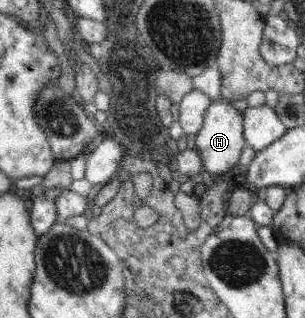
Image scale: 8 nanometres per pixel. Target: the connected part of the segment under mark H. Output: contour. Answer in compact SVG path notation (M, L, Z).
M223 97L213 101L207 108L201 129L196 133L195 145L201 156L203 169L207 173L211 173L211 175L227 173L238 163L242 149L246 146L242 112Z

